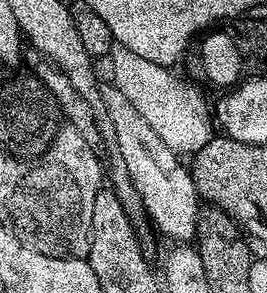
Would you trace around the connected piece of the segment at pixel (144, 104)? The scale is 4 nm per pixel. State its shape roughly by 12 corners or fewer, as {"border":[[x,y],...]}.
{"border":[[114,44],[112,85],[159,139],[192,155],[215,136],[195,86]]}

